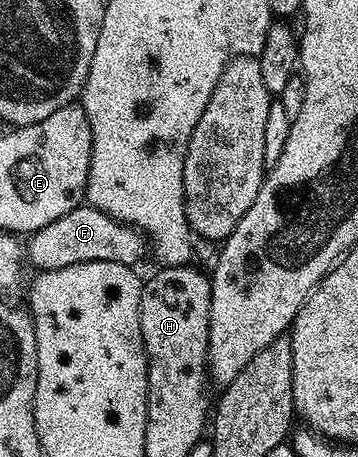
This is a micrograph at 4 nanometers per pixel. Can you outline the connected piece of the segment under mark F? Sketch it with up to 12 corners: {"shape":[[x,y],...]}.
{"shape":[[91,205],[31,232],[37,272],[90,261],[135,266],[139,228]]}

